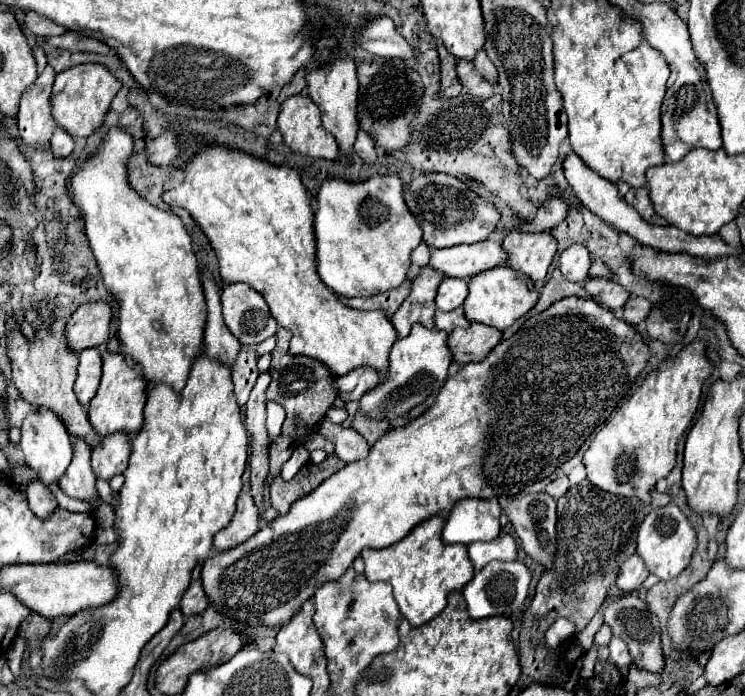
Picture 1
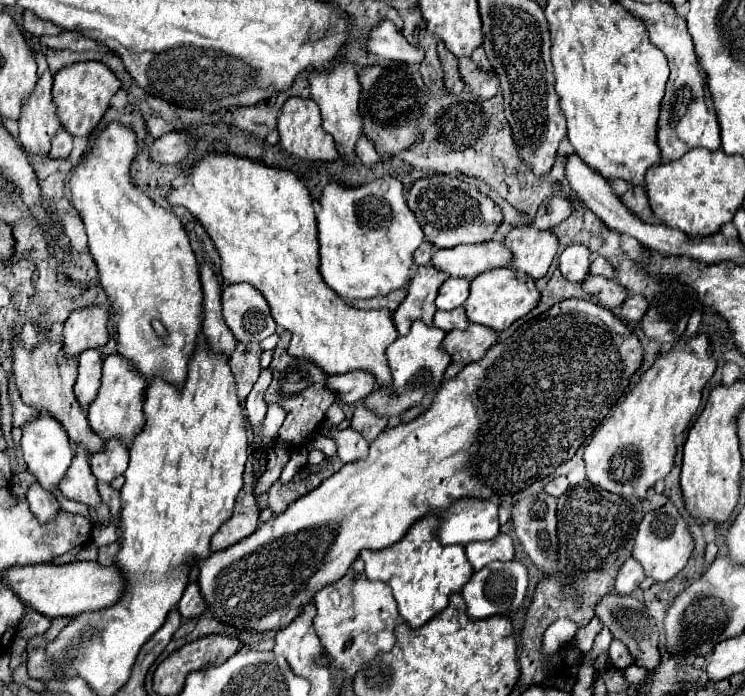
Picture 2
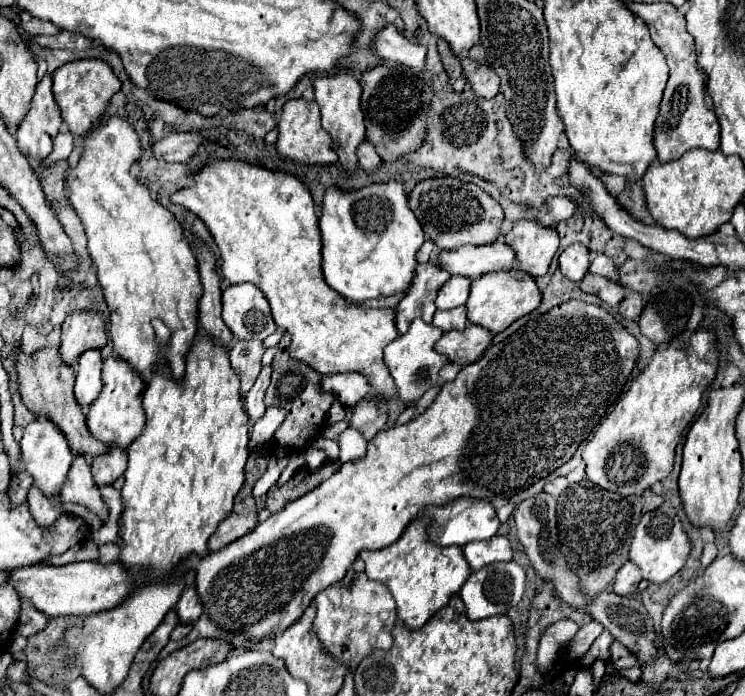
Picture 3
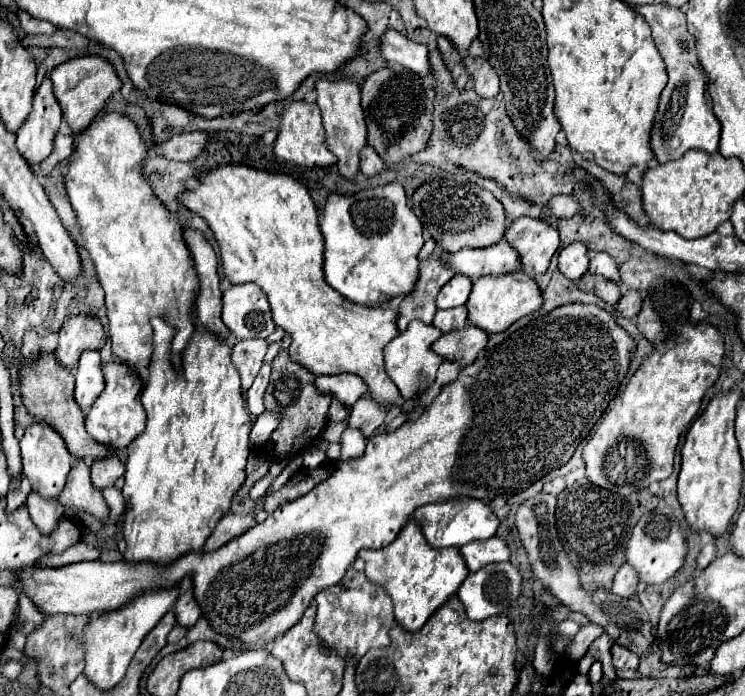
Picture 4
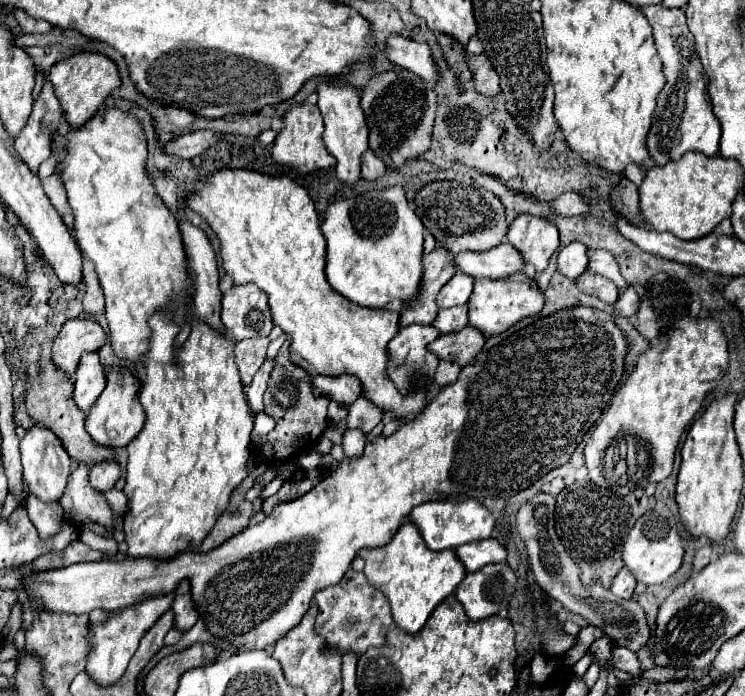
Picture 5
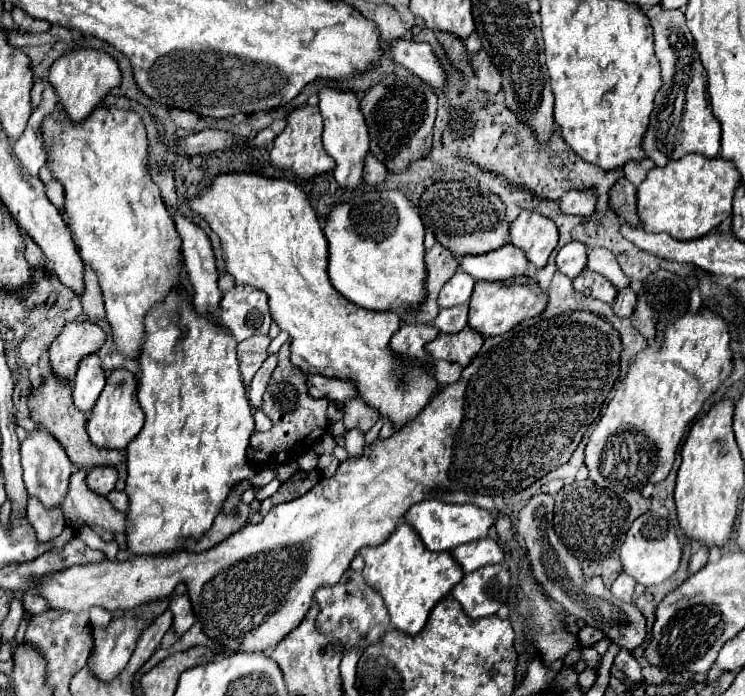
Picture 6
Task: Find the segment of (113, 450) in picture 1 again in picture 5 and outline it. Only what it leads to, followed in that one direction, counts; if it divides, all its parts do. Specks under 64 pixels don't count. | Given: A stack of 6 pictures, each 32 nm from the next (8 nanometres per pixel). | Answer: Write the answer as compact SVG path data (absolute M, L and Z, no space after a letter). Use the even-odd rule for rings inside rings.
M108 460L108 464L94 464L90 470L90 486L98 492L106 492L108 488L114 488L120 472L122 468L116 460Z

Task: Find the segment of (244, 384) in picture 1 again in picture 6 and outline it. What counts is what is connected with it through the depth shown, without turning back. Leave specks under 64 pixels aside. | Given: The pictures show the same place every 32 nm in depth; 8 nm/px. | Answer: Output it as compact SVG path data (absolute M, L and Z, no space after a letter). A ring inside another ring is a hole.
M252 336L244 342L238 342L236 354L238 354L238 364L240 364L240 374L242 382L248 386L254 378L254 372L262 366L262 362L268 358L268 336Z

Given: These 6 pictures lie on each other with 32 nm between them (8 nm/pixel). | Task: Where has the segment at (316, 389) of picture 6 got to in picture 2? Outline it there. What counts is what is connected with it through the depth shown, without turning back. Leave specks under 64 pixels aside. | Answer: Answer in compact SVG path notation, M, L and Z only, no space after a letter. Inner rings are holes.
M348 372L348 374L336 374L328 378L328 388L332 388L338 398L342 398L344 404L352 404L362 400L366 394L370 394L376 388L376 380L372 380L370 372Z

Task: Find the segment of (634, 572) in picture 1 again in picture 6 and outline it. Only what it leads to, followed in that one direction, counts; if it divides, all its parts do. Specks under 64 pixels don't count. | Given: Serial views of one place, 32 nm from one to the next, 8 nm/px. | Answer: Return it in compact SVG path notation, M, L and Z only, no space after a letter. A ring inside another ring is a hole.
M620 572L620 576L614 580L612 584L612 594L620 600L626 600L626 602L632 602L632 596L634 596L634 586L636 586L636 580L632 580L632 576L628 576L626 572Z

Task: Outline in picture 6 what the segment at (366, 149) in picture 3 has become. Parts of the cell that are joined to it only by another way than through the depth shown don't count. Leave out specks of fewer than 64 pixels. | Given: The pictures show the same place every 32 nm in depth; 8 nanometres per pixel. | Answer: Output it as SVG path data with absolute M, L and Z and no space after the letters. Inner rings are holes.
M368 154L364 158L364 182L368 184L378 184L384 182L388 170L384 168L384 164L380 164L380 160L376 160L372 154Z

